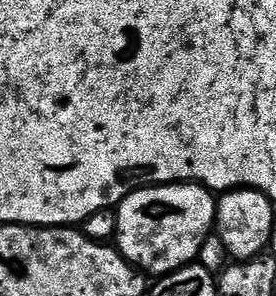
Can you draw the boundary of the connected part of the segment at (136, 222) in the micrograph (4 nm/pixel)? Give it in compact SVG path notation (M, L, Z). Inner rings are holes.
M196 183L150 185L134 189L116 206L115 212L115 247L121 256L146 275L164 275L200 258L203 243L215 229L217 197Z

